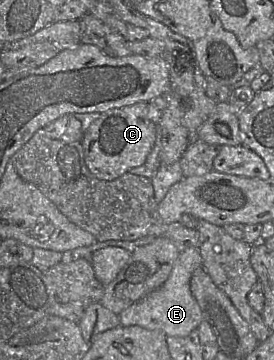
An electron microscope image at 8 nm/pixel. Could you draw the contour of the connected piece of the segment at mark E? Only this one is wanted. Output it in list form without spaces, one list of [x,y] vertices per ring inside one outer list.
[[[198,247],[182,250],[167,280],[159,288],[133,303],[118,315],[120,325],[138,325],[149,330],[160,330],[166,336],[185,337],[189,335],[198,328],[203,320],[202,310],[190,290],[192,274],[200,266],[202,266],[202,257]]]

